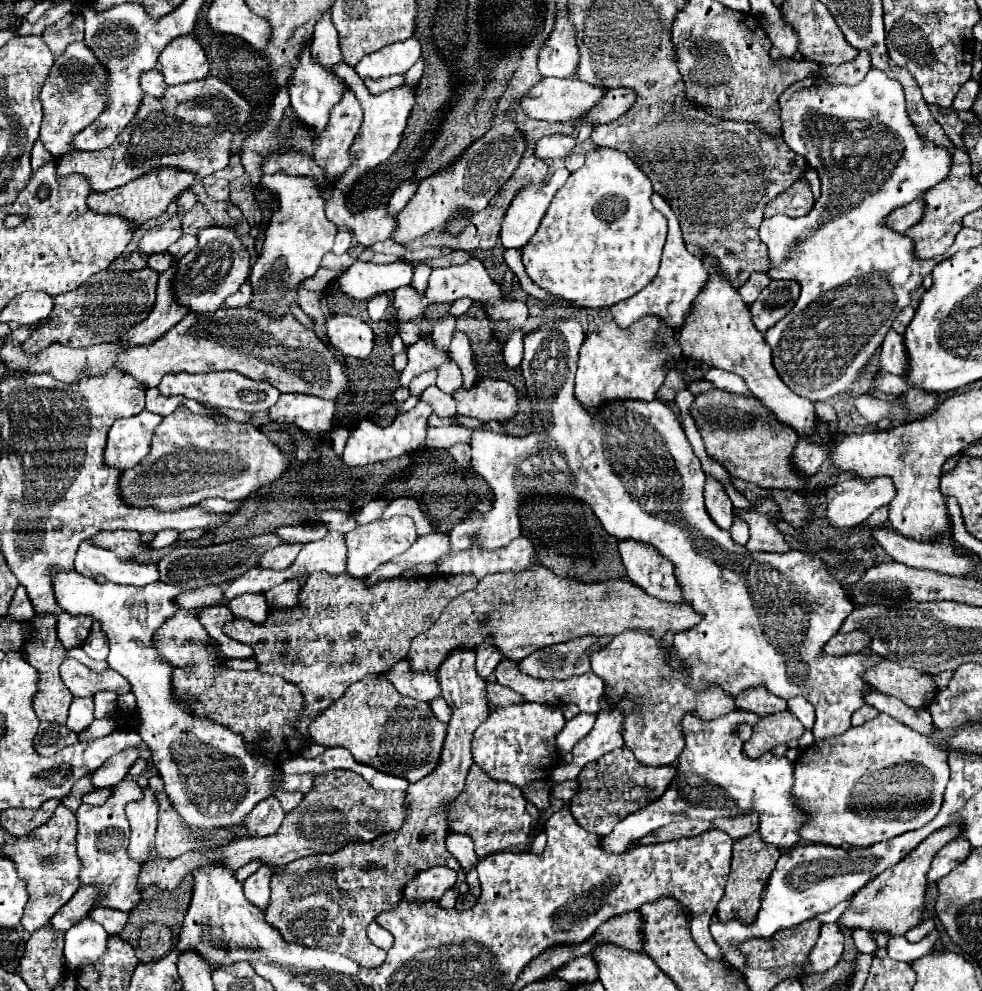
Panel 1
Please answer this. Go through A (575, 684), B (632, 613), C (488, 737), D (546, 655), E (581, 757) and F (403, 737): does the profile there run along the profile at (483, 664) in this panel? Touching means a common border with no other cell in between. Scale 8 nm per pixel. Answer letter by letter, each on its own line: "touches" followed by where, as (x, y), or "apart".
A: touches (496, 666)
B: touches (492, 647)
C: apart
D: apart
E: apart
F: apart

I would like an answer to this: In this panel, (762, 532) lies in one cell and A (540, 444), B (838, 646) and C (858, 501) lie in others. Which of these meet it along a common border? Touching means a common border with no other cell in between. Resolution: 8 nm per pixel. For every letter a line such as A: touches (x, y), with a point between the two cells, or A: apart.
A: touches (766, 551)
B: apart
C: apart

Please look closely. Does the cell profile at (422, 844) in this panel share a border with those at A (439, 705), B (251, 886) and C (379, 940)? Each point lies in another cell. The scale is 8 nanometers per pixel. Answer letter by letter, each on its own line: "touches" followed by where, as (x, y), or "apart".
A: touches (449, 707)
B: touches (270, 889)
C: touches (366, 931)

